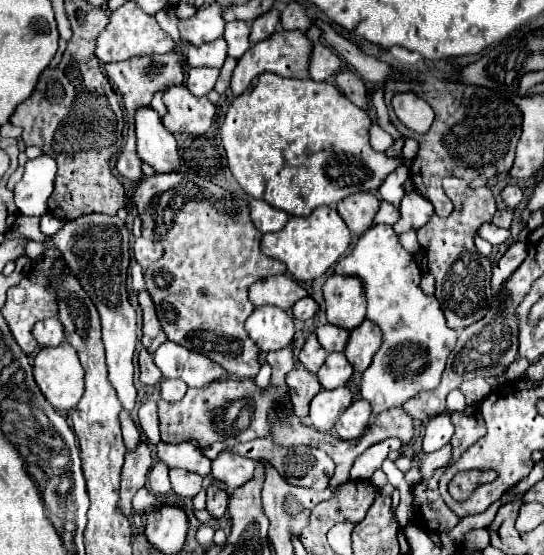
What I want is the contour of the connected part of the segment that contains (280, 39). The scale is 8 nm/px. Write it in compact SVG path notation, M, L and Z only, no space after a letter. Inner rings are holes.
M279 30L271 34L269 38L257 42L253 48L249 48L243 58L239 60L233 78L231 78L231 90L235 96L243 94L243 90L251 84L251 80L261 72L273 72L287 78L309 78L309 62L311 62L313 42L307 38L307 32L301 30Z

